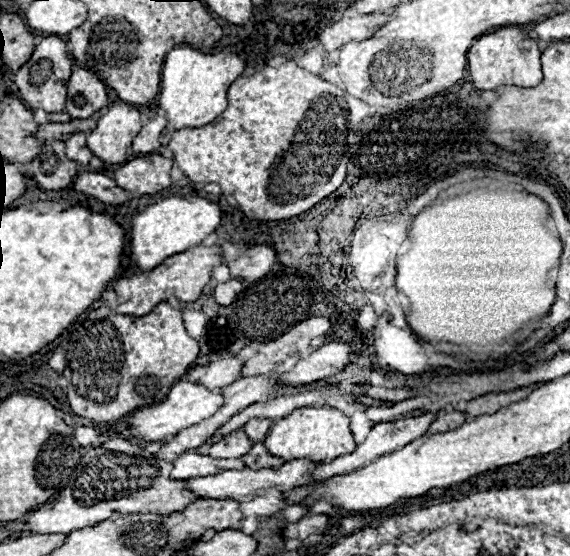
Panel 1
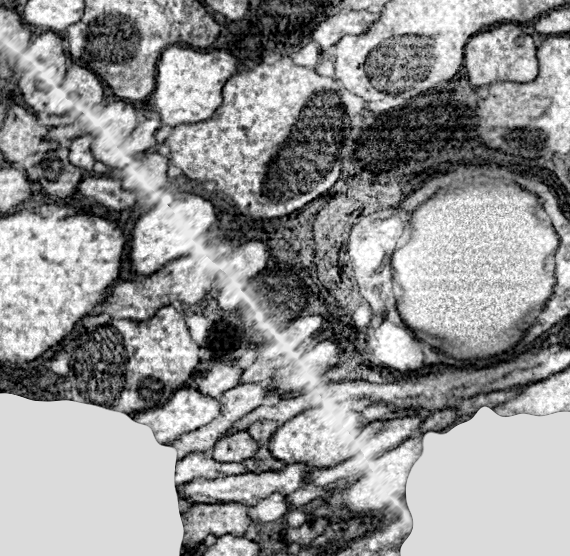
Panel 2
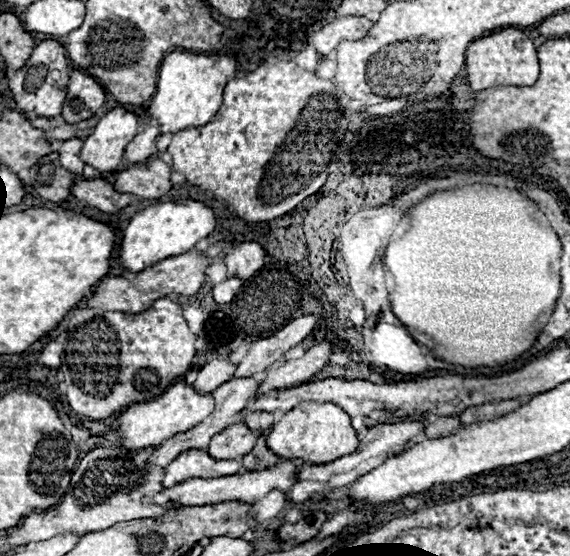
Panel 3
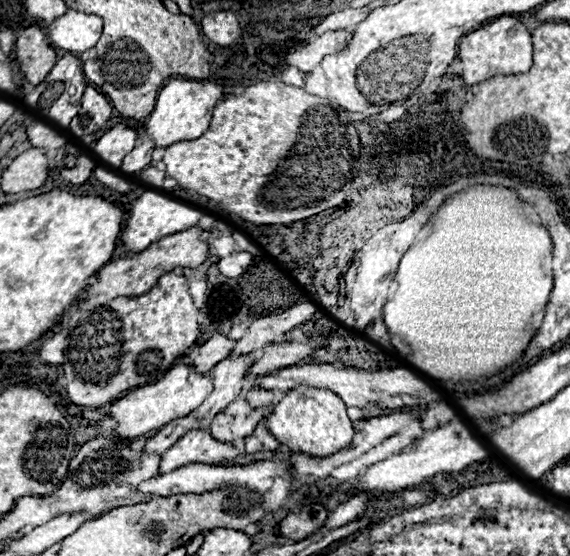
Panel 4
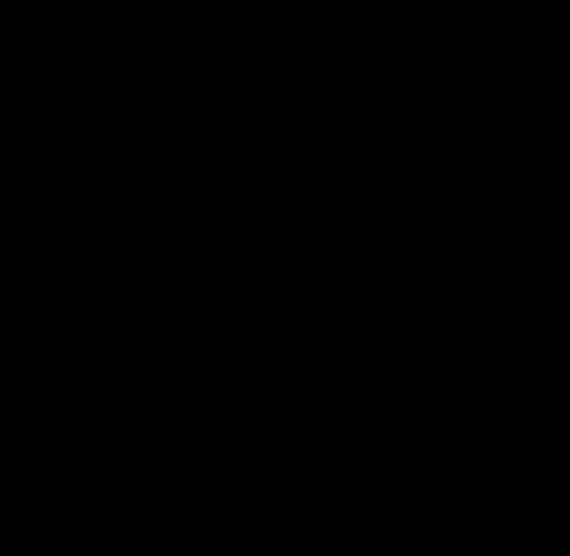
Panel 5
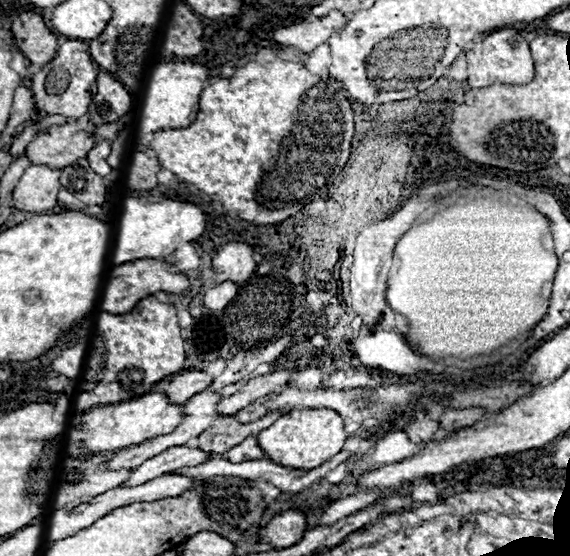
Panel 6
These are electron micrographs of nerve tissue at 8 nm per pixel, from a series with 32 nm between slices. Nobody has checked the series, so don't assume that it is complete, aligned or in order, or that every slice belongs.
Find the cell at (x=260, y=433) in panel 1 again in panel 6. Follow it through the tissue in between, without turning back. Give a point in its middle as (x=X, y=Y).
(x=255, y=412)

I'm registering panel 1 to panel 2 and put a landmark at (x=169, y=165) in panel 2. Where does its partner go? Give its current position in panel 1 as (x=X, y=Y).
(x=173, y=169)

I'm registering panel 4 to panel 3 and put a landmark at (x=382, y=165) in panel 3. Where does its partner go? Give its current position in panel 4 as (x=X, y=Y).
(x=401, y=175)

